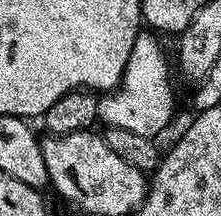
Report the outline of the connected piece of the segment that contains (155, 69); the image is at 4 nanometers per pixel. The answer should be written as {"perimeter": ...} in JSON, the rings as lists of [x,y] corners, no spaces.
{"perimeter":[[[141,31],[134,39],[134,47],[130,47],[130,59],[126,59],[119,85],[105,92],[98,100],[96,116],[101,122],[114,123],[126,131],[149,135],[157,135],[171,123],[172,81],[168,78],[168,61],[164,58],[164,49],[155,39],[148,31]]]}

